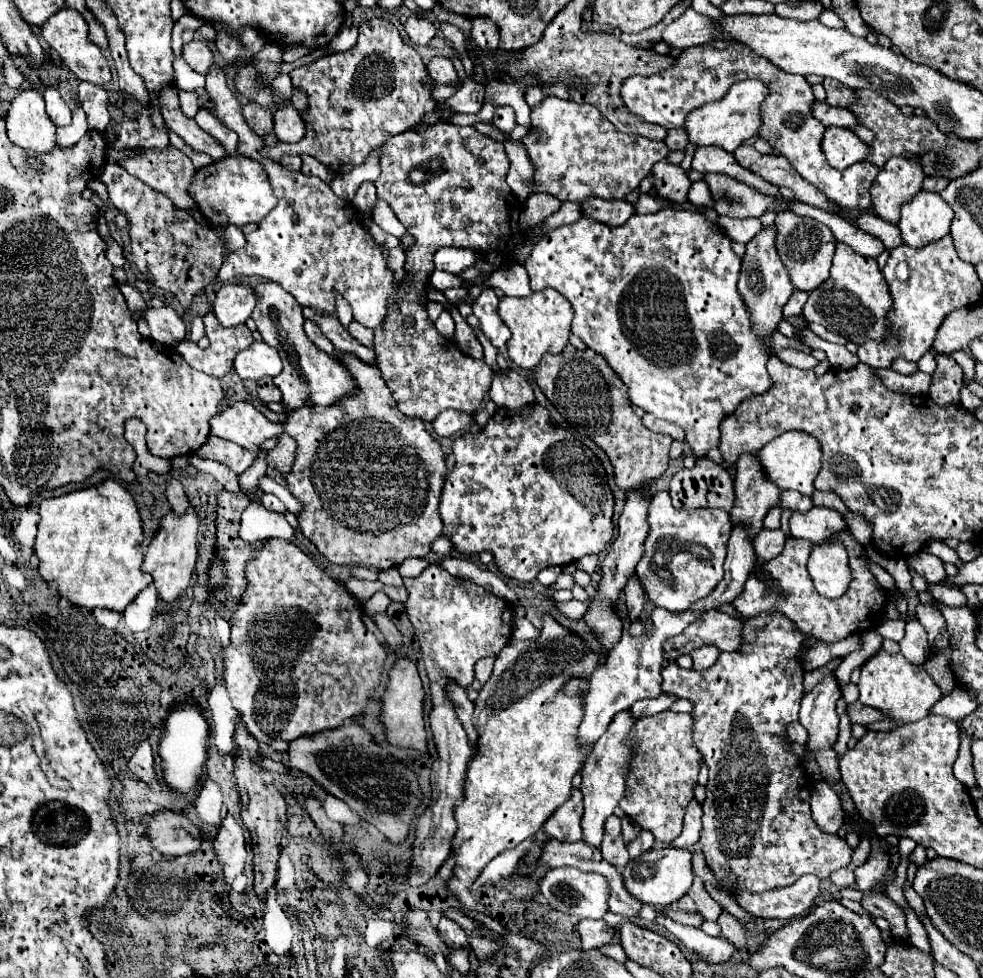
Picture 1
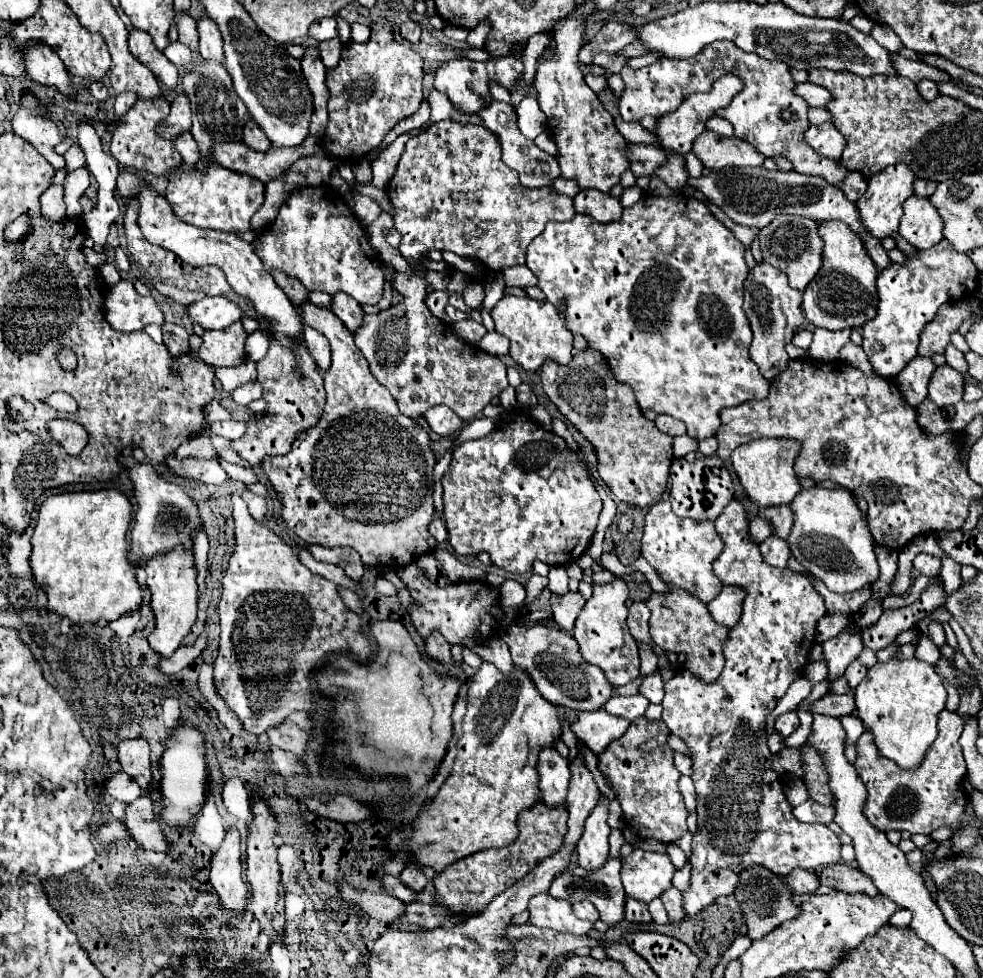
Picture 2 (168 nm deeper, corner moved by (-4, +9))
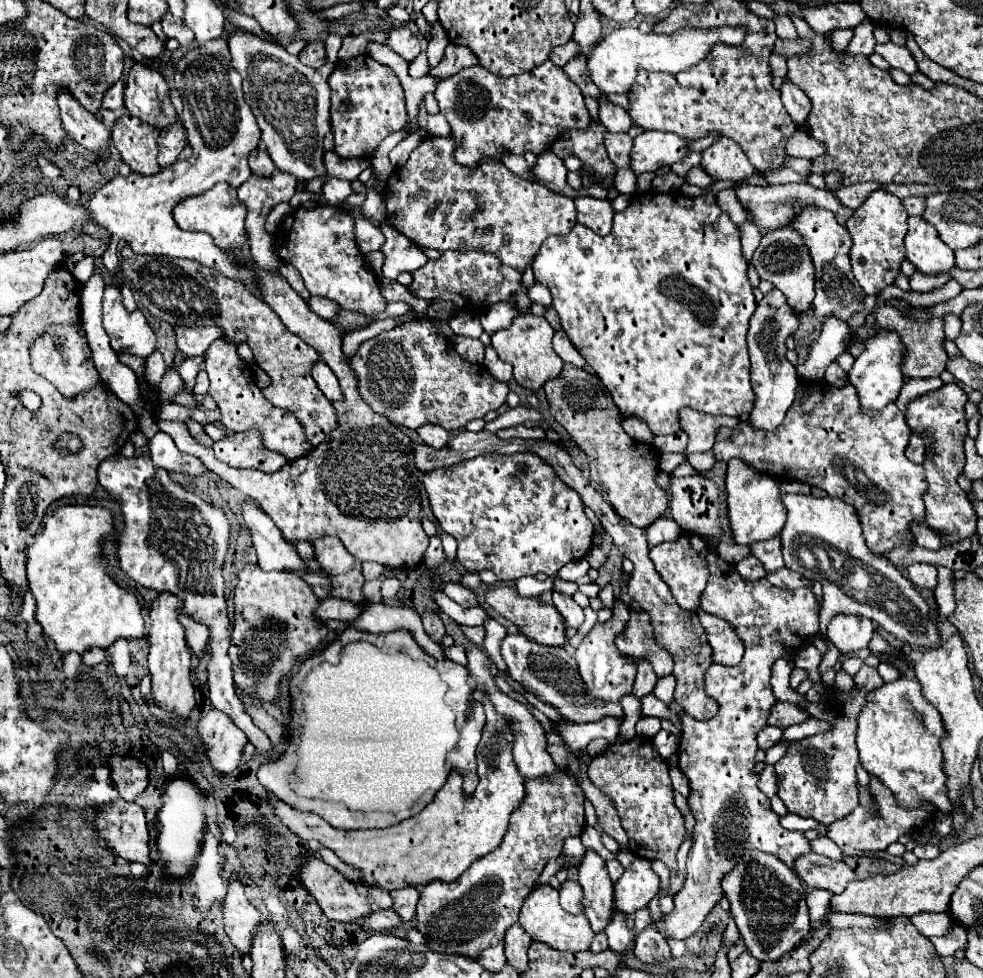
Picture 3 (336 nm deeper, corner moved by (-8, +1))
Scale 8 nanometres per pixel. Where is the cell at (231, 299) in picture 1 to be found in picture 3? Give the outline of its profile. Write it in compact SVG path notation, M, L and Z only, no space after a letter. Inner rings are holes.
M216 326L176 328L176 346L188 358L202 356L216 338L220 338L220 330L216 330Z

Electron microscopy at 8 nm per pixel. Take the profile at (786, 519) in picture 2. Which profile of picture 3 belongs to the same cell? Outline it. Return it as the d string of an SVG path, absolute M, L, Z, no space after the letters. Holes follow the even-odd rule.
M780 536L778 538L770 538L768 542L756 542L756 546L750 546L752 548L752 554L762 562L764 570L770 574L770 572L776 572L780 566L784 566L784 560L782 560L782 550L780 550Z

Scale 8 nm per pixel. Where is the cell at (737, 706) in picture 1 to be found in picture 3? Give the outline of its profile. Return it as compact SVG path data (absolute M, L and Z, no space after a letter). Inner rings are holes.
M710 552L708 554L708 572L710 572L710 576L708 576L708 586L704 588L704 592L702 592L702 596L700 596L700 608L704 610L704 612L708 612L708 614L714 614L714 604L718 604L716 606L716 614L718 614L718 618L722 618L722 620L726 620L734 630L736 630L736 634L740 636L740 640L744 642L744 648L746 648L746 652L744 652L744 658L742 658L742 662L740 664L736 664L736 666L720 666L720 714L716 714L714 718L710 718L710 720L706 720L706 722L698 722L698 720L692 720L692 718L688 718L688 722L686 722L686 716L682 716L682 742L680 742L680 748L678 748L678 766L680 766L680 770L688 776L688 780L690 780L690 796L688 796L688 802L690 802L690 808L692 808L692 814L694 814L694 818L696 818L696 824L694 824L694 836L692 836L692 848L690 848L690 852L688 852L688 860L686 860L686 882L684 882L684 886L682 886L682 890L674 896L674 910L670 912L670 914L664 914L658 922L654 922L654 926L656 926L656 930L660 932L660 934L664 934L666 938L676 938L676 940L686 940L686 938L690 938L698 928L700 928L700 924L704 922L704 918L706 918L706 914L720 902L720 898L722 898L722 888L720 888L720 882L722 882L722 878L724 878L724 874L728 872L728 870L732 870L732 866L736 864L736 854L740 854L740 850L744 850L744 846L748 846L748 848L756 848L756 850L764 850L764 852L772 852L772 854L776 854L788 868L792 868L792 862L796 860L796 854L808 854L810 850L808 850L808 840L804 838L804 834L800 834L800 832L788 832L788 830L784 830L782 826L778 826L778 816L776 814L772 814L772 810L770 810L770 800L756 788L756 780L758 780L758 776L756 774L752 774L752 768L754 768L754 754L758 752L758 746L756 746L756 734L766 726L766 718L768 718L768 710L774 706L774 702L776 702L776 698L774 698L774 694L772 694L772 688L770 688L770 668L772 668L772 664L776 662L776 658L778 656L786 656L786 654L794 654L798 648L802 648L804 646L804 642L806 642L806 636L812 636L812 634L816 634L818 632L818 624L820 624L820 620L818 620L818 604L816 604L816 598L814 598L814 594L812 594L812 590L810 588L800 588L800 590L780 590L780 588L776 588L776 586L772 586L766 578L762 578L762 580L756 580L756 582L748 582L748 580L744 580L744 578L740 578L740 574L736 572L736 568L734 568L734 564L728 564L728 562L724 562L724 560L720 560L718 558L718 554L716 552Z

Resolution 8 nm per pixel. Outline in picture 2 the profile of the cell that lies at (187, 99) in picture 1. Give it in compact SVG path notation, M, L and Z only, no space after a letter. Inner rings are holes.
M178 94L172 102L172 110L168 118L164 120L164 134L172 134L174 138L192 128L192 110L190 110L190 100L186 94Z

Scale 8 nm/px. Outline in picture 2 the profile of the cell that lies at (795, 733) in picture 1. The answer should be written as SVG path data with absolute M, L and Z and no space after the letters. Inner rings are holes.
M786 712L786 714L778 716L778 718L776 718L776 724L774 724L774 728L776 728L782 736L790 736L798 726L800 726L800 718L796 716L796 712Z

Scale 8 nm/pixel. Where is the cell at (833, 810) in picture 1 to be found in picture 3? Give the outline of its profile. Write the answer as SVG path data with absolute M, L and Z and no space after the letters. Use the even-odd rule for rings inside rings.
M786 814L780 818L780 826L786 828L786 830L798 830L798 832L804 832L804 830L812 830L812 828L818 828L820 824L812 818L800 818L796 814Z

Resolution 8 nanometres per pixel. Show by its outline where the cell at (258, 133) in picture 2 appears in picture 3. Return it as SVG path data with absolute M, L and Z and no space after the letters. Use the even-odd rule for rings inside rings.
M254 150L254 152L250 154L250 170L252 170L252 174L256 174L256 176L268 178L268 176L272 176L272 174L276 172L276 166L274 166L272 158L268 158L266 152Z

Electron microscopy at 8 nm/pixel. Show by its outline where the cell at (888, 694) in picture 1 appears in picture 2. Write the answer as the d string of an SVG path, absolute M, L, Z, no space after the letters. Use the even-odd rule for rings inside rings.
M892 658L884 664L876 664L868 668L866 678L856 686L854 698L858 718L868 730L872 730L880 754L904 768L922 762L928 746L938 734L938 712L944 710L946 704L946 690L934 666L918 658Z

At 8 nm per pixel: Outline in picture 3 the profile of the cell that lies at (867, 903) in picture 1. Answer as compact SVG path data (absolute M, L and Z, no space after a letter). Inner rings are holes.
M812 852L796 858L794 872L810 888L832 890L834 894L844 892L848 882L856 880L854 870L848 868L844 862L836 862L836 860L830 860L830 858L824 858L824 856L816 856Z

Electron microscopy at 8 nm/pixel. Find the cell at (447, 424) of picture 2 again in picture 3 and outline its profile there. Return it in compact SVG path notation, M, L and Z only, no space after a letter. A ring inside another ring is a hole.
M420 426L416 432L422 438L422 442L432 448L444 448L448 442L448 432L440 430L440 426Z

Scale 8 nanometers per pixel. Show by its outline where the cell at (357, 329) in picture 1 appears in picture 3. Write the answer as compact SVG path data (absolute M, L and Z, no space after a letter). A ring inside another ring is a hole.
M310 296L308 308L310 308L314 314L318 314L320 318L328 320L328 322L330 322L332 314L336 314L336 310L340 310L340 306L336 306L336 302L332 302L332 300L328 300L328 298L322 298L322 296Z

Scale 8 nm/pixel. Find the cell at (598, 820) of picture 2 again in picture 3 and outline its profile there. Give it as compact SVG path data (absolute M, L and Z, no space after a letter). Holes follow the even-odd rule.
M586 850L578 870L580 870L578 882L584 890L584 900L582 900L584 916L588 918L594 934L600 934L604 932L614 914L612 880L604 870L604 860L594 850Z

